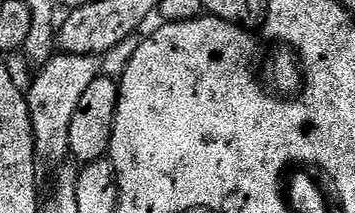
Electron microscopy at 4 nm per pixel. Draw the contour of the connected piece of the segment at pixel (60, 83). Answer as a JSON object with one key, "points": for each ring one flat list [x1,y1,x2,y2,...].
{"points":[[54,53,38,72,33,87,27,90,29,100,29,119,33,125,33,141,38,159,54,164,61,164,70,157,68,130,71,128,72,116,79,106,83,92,90,88,99,77,98,59,92,54]]}

